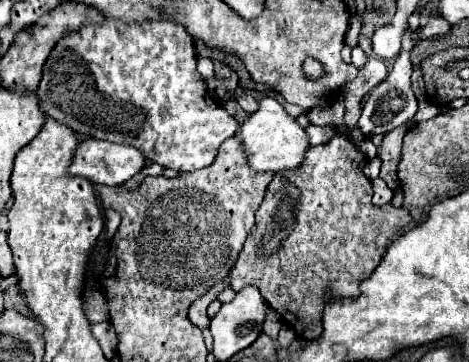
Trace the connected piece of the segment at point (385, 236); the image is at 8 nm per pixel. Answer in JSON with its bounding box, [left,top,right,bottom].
[230,58,412,340]

